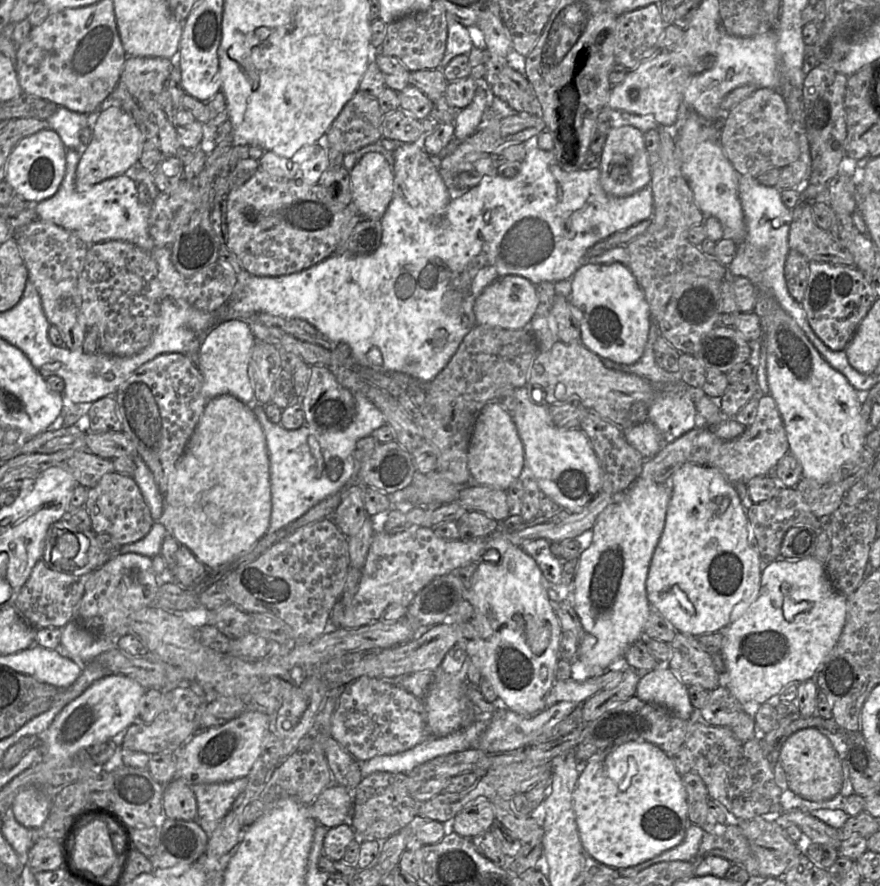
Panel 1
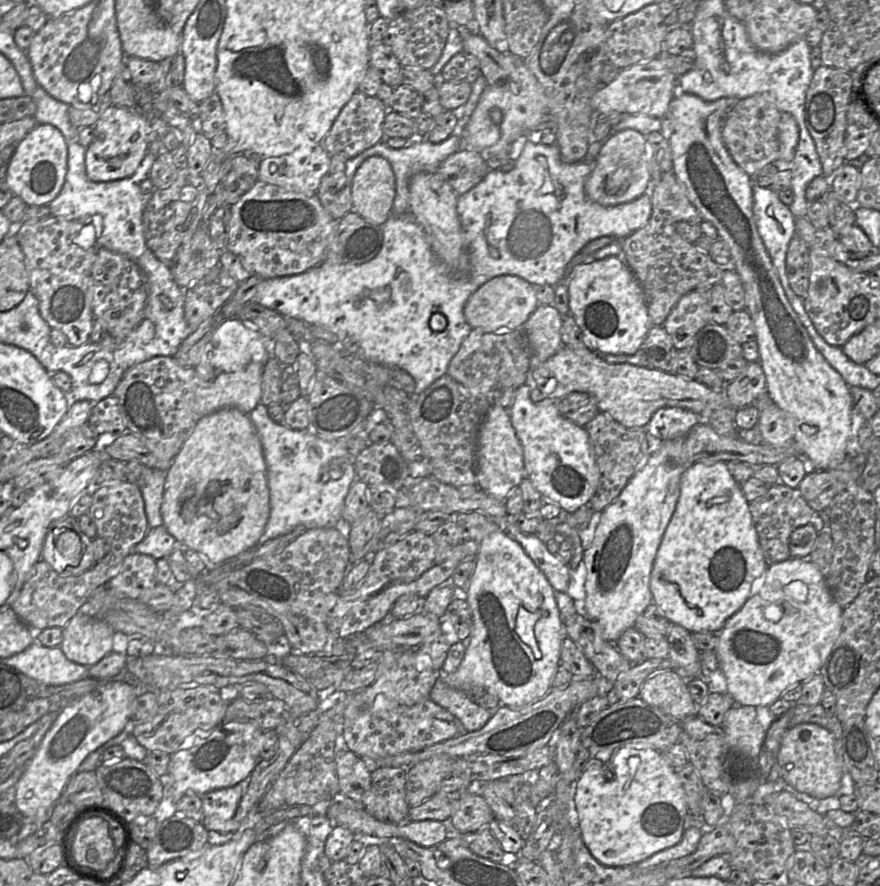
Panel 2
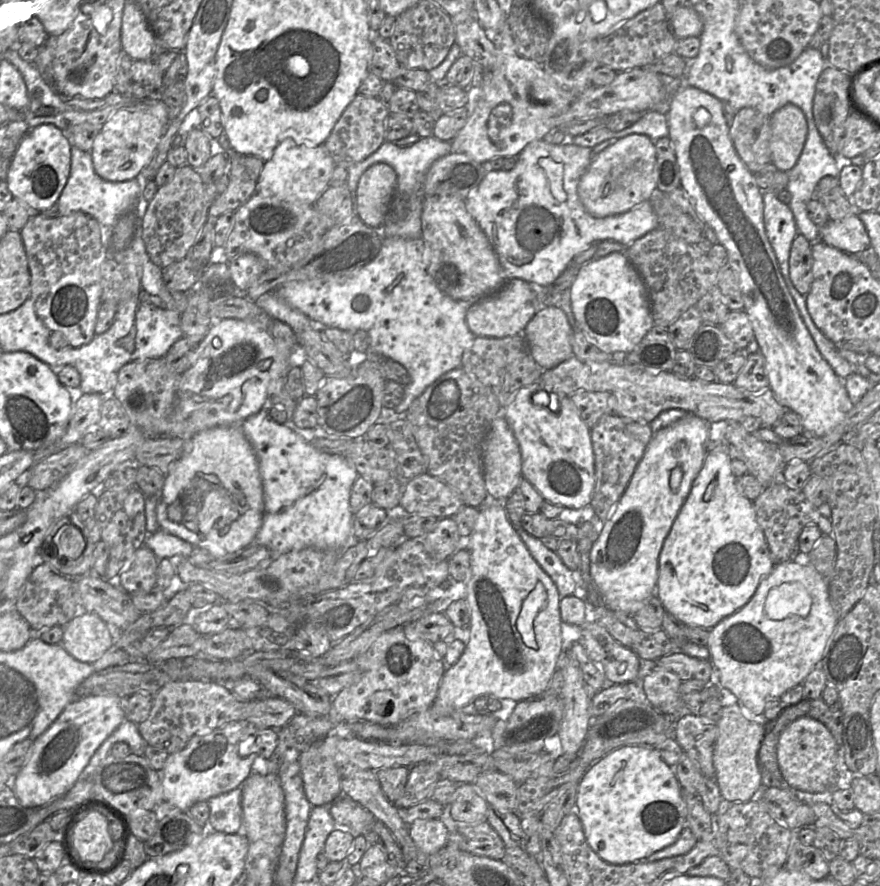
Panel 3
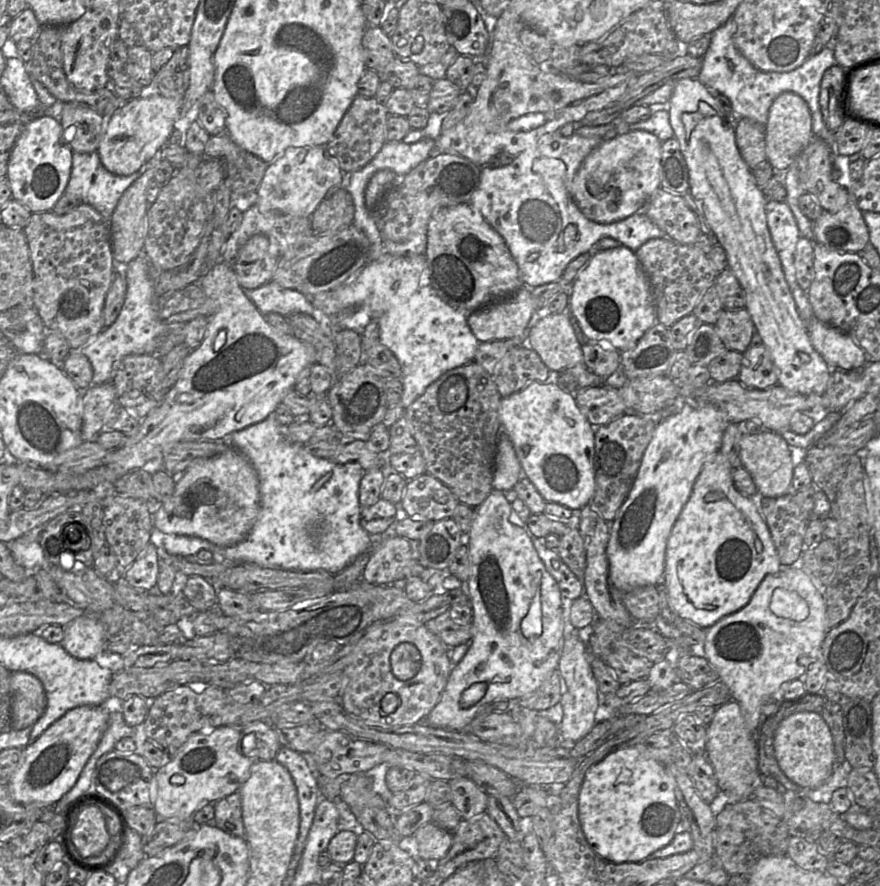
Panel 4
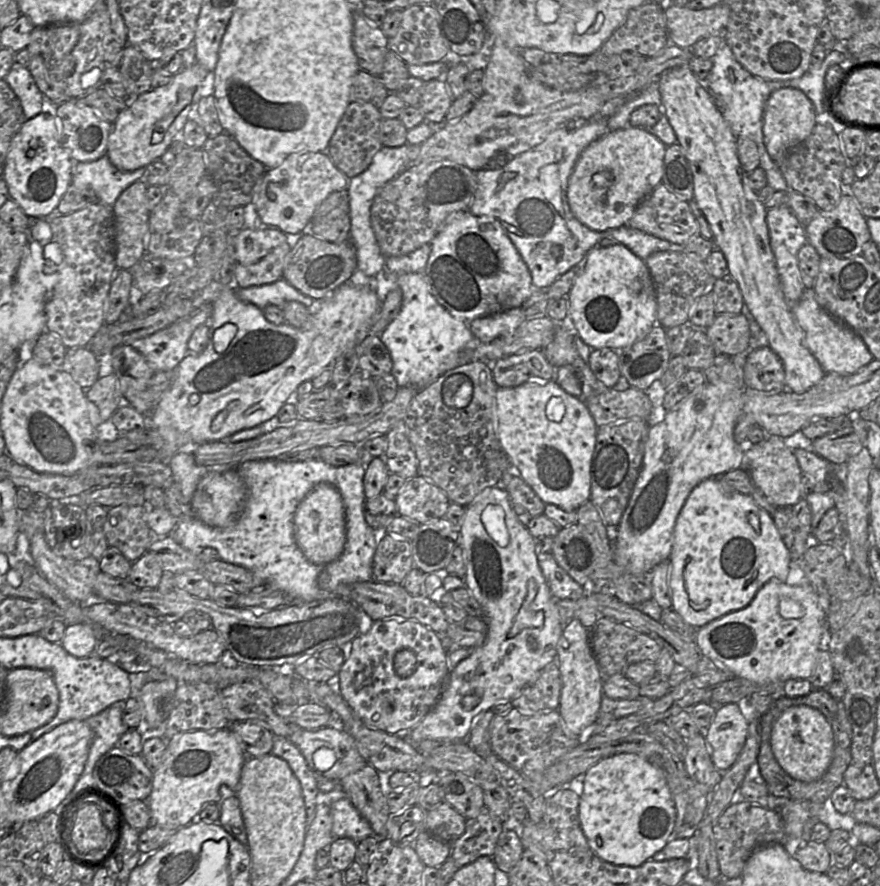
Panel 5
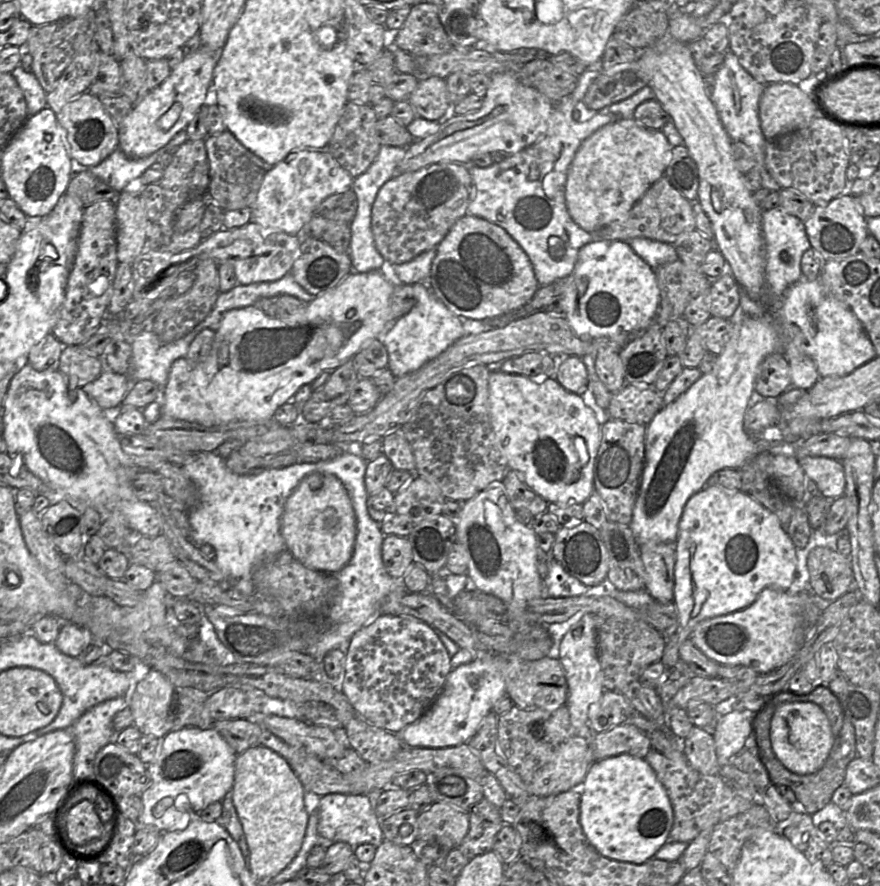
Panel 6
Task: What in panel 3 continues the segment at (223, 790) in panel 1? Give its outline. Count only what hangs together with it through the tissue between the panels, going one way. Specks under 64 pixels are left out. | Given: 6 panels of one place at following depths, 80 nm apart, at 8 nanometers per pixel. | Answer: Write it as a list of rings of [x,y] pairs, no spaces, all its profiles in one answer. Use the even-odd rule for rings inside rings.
[[[242,785],[208,801],[211,827],[221,833],[237,834],[242,824]]]

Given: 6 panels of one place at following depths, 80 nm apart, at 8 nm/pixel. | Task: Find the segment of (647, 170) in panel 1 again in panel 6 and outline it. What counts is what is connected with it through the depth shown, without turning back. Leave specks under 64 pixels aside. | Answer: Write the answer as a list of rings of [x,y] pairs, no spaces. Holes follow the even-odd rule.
[[[633,117],[617,119],[583,141],[568,171],[566,206],[573,221],[587,232],[625,218],[648,189],[660,180],[672,159],[673,146],[661,130],[646,128]]]

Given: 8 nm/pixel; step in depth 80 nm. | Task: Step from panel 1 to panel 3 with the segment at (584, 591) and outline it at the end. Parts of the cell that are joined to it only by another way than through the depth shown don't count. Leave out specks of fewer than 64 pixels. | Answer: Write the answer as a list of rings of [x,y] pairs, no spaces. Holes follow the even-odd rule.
[[[688,413],[684,418],[675,422],[674,424],[665,427],[654,433],[647,449],[638,463],[624,493],[614,507],[611,515],[604,521],[604,525],[590,550],[590,576],[594,584],[594,589],[603,600],[604,604],[613,611],[620,611],[628,615],[633,615],[652,595],[656,594],[656,587],[658,581],[658,567],[659,555],[663,546],[664,540],[667,537],[672,524],[679,513],[683,503],[685,502],[691,490],[693,481],[701,470],[705,457],[707,455],[707,442],[709,440],[710,423],[698,416]]]

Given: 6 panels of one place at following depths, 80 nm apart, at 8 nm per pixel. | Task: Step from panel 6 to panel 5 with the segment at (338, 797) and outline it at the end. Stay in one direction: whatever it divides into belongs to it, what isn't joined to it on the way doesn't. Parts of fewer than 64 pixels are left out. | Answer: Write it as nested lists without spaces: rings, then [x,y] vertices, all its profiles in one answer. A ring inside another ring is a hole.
[[[347,796],[331,802],[330,808],[334,839],[346,837],[358,843],[374,835],[368,821],[362,817]]]

